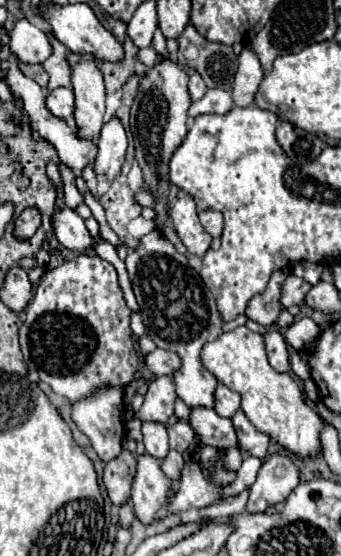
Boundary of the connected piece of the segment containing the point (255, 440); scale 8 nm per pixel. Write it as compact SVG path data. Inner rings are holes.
M238 410L232 418L232 424L236 428L238 434L238 448L244 456L256 456L256 458L264 458L268 444L270 444L270 436L258 432L250 420L244 416L242 410Z

